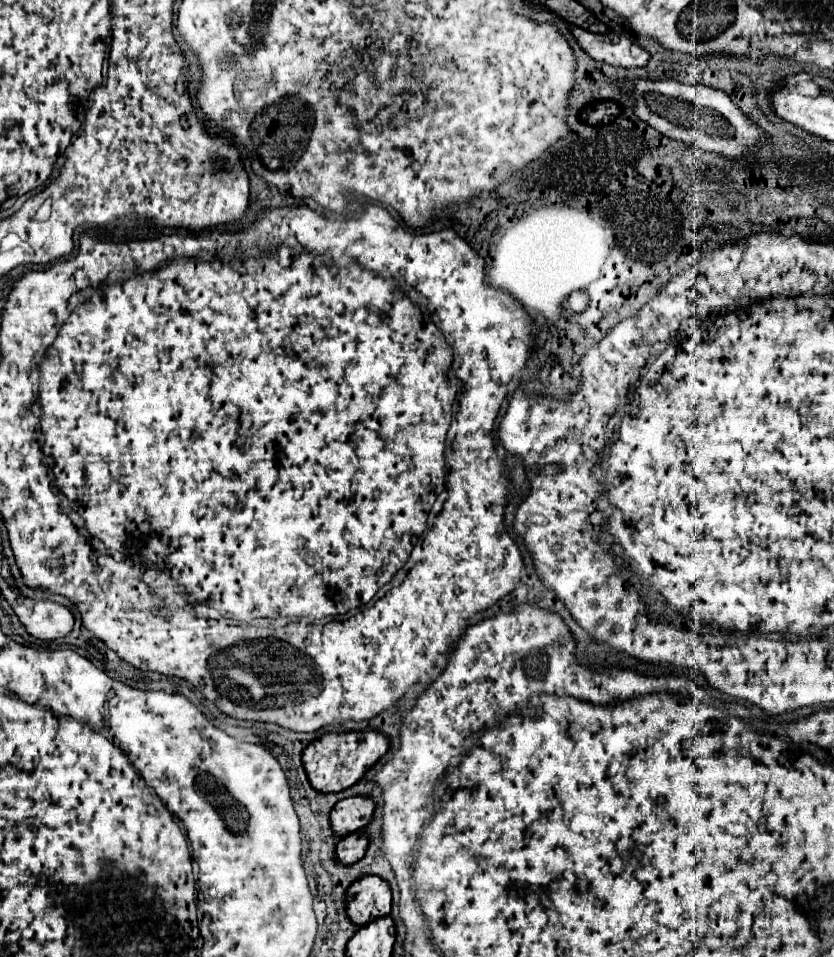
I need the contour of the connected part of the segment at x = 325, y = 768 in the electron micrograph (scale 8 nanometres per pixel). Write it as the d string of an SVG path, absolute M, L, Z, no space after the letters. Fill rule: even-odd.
M380 730L324 734L306 746L302 752L302 764L310 784L318 792L340 792L354 786L366 774L366 770L372 768L388 752L388 742L388 736Z

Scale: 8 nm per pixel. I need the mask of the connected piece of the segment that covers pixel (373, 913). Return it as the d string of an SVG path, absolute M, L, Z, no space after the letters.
M364 876L356 880L346 892L346 908L354 924L364 926L376 918L388 916L392 906L390 886L380 876Z

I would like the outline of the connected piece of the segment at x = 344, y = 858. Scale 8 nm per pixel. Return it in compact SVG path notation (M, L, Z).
M358 830L358 832L352 832L350 836L340 838L336 854L342 864L352 864L360 860L366 854L366 850L368 850L368 836L364 830Z

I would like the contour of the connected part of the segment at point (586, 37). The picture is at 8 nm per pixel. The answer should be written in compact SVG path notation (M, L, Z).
M574 28L572 34L576 36L580 48L584 48L584 52L598 62L620 68L640 68L646 66L650 60L650 52L646 48L616 32L592 34L584 28Z

